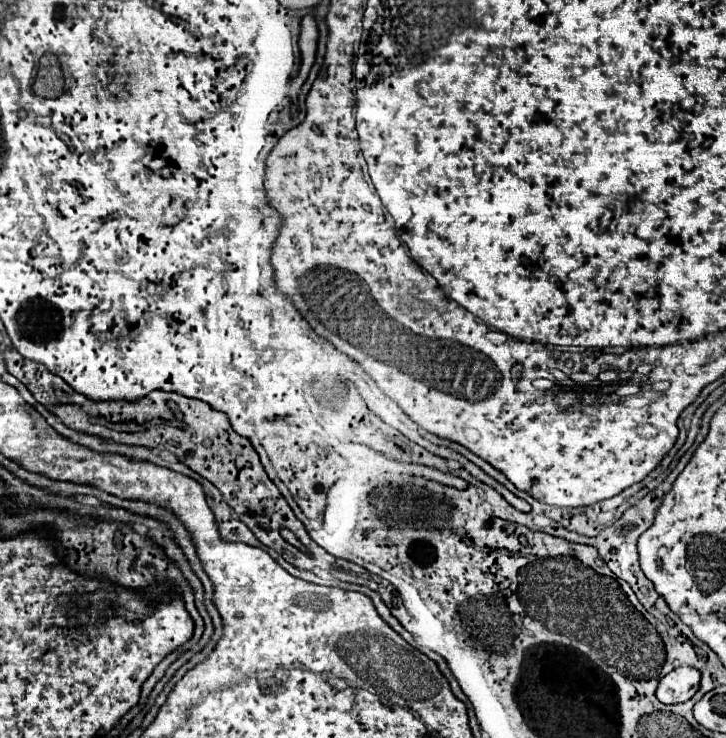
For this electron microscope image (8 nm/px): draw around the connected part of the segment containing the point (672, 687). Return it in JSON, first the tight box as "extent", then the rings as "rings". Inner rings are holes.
{"extent":[655,667,701,705],"rings":[[[677,667],[659,681],[655,695],[665,705],[683,703],[695,695],[695,691],[699,689],[699,681],[701,681],[701,673],[697,669]]]}

